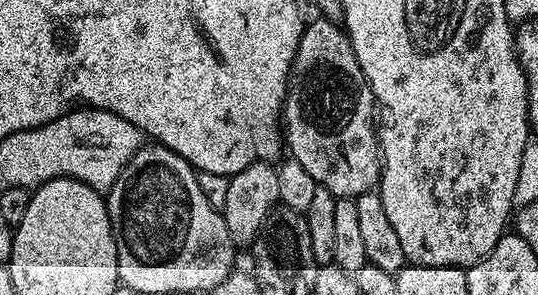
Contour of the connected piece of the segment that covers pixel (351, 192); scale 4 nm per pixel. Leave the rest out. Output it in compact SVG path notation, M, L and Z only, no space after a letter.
M316 18L305 27L294 54L292 69L288 75L286 97L286 131L282 140L289 148L291 159L302 162L310 178L337 198L355 198L363 192L371 192L379 185L382 161L377 124L378 109L372 92L358 66L348 33L339 23Z

